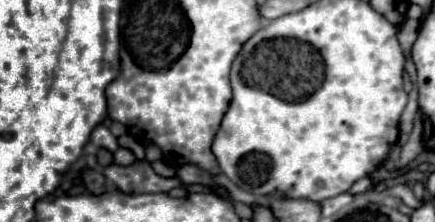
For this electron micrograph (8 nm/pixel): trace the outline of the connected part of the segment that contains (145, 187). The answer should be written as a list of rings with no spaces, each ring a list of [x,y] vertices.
[[[133,162],[129,168],[111,164],[105,168],[105,176],[123,192],[123,194],[157,194],[169,192],[181,184],[179,178],[163,178],[153,172],[149,162]]]

